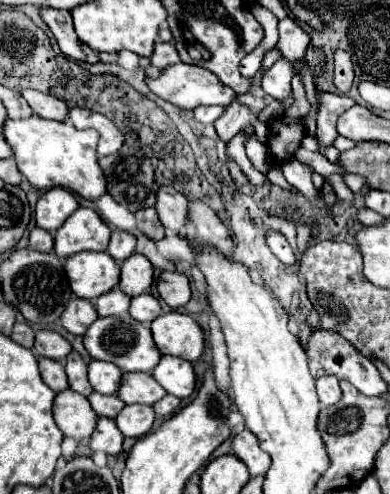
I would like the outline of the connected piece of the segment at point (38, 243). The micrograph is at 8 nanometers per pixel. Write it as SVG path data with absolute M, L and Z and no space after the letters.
M34 227L30 231L30 249L40 251L40 253L52 253L54 251L54 237L46 229Z

